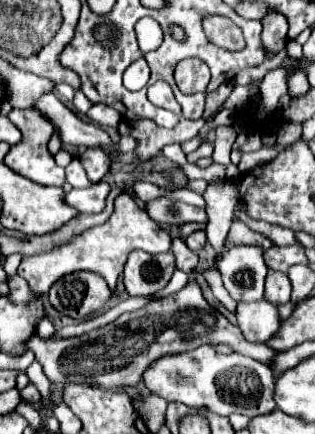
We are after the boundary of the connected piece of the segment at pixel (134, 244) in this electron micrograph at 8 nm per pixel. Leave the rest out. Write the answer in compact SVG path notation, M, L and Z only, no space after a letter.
M122 193L116 197L114 213L104 225L88 229L74 241L70 241L50 253L22 257L18 275L30 283L30 287L36 295L42 295L42 293L48 293L50 285L54 281L58 281L60 277L64 277L68 273L76 273L78 269L90 269L90 271L102 275L106 279L108 287L112 287L112 291L116 291L118 275L122 273L122 267L124 267L130 251L142 249L142 251L154 255L154 253L170 251L170 247L172 247L172 237L158 223L154 223L148 217L148 213L144 209L140 209L128 193Z

